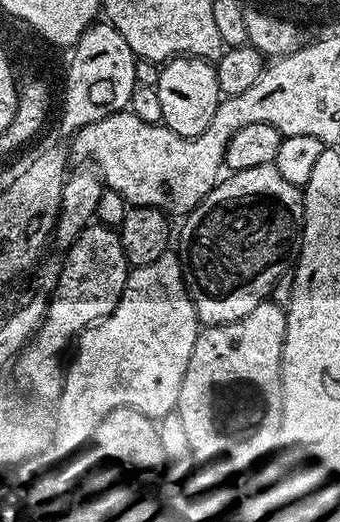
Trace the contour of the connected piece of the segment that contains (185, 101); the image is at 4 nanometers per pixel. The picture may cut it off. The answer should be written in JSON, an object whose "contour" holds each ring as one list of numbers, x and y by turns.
{"contour":[[178,56,169,59,160,70,161,75,155,79,155,85,159,92,159,104,163,107,163,125,184,138,197,138,207,132,217,111,217,103,223,97,216,65,204,58]]}

